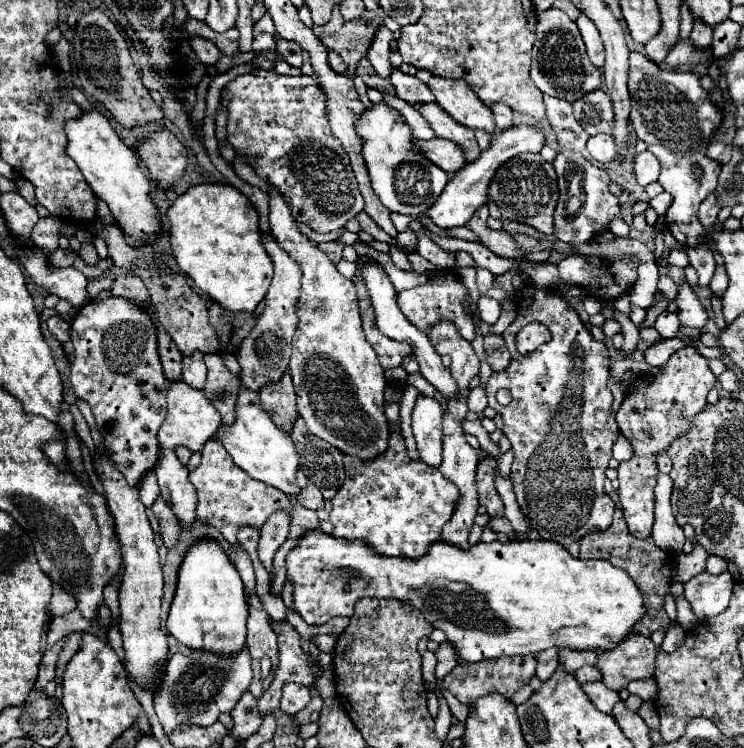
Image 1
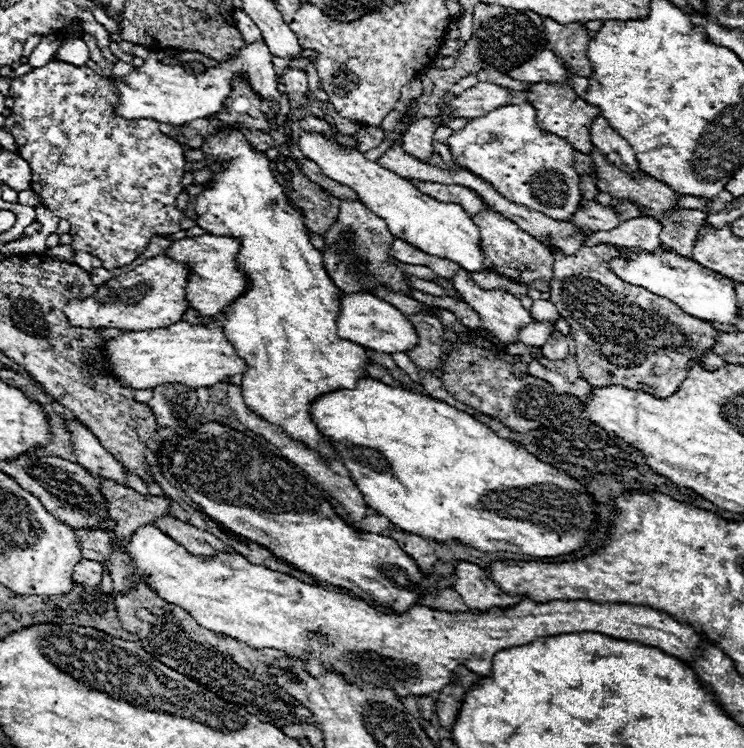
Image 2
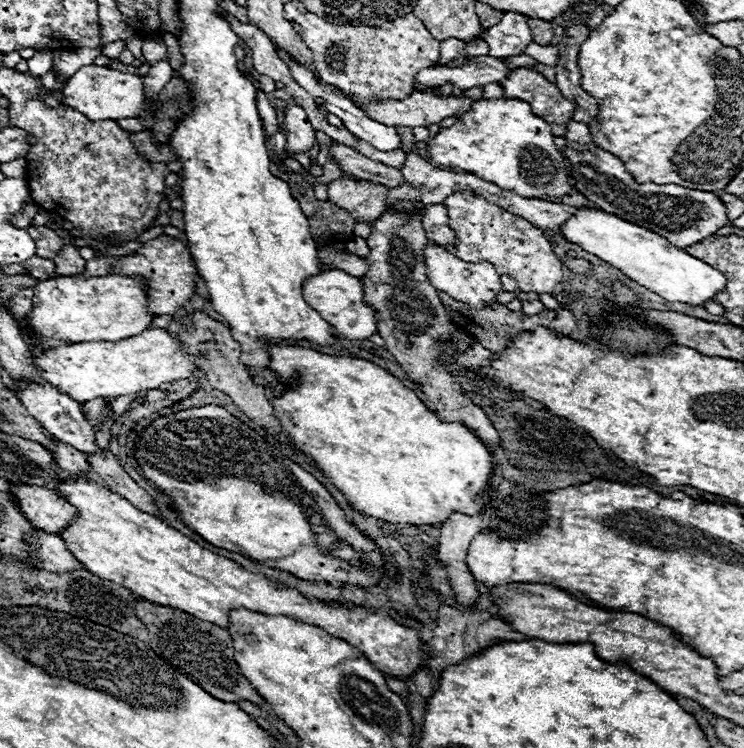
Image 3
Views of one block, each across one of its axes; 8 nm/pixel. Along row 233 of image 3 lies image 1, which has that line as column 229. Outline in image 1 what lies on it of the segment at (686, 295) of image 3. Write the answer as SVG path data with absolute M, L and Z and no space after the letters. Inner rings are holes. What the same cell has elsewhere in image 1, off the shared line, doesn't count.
M196 540L184 554L178 570L176 594L166 620L168 632L188 648L212 650L218 654L236 654L246 644L248 606L244 598L242 578L218 540Z

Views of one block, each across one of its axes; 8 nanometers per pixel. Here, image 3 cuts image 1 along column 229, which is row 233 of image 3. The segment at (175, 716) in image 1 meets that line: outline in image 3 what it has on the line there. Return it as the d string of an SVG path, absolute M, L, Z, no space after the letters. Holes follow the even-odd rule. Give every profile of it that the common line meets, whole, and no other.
M570 120L564 138L566 156L572 164L572 184L598 208L612 212L632 224L640 224L642 228L652 228L652 232L664 236L666 240L670 240L670 244L676 244L676 248L688 248L728 224L726 204L714 192L690 190L676 184L656 186L652 182L634 182L634 178L626 172L624 164L616 156L600 150L592 142L586 124Z

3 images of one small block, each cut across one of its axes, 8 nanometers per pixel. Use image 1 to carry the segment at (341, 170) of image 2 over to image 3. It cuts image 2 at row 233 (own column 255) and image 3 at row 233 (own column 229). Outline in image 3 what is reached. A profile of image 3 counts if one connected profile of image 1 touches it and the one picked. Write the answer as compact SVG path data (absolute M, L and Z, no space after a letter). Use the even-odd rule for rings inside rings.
M434 204L424 210L422 226L424 226L426 238L430 242L440 244L440 246L448 246L448 248L454 244L454 232L448 226L448 212L442 204Z

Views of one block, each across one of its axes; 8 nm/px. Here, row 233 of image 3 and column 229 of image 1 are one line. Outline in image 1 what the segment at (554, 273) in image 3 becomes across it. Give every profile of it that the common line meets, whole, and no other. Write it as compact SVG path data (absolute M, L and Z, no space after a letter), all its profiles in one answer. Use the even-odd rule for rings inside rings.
M214 438L208 440L208 444L204 444L202 462L196 470L190 472L190 482L196 486L196 494L198 494L196 518L216 526L230 544L236 542L238 528L242 526L262 528L266 518L276 510L280 508L290 510L290 500L280 490L250 478L242 468L238 468L232 462L228 452Z

